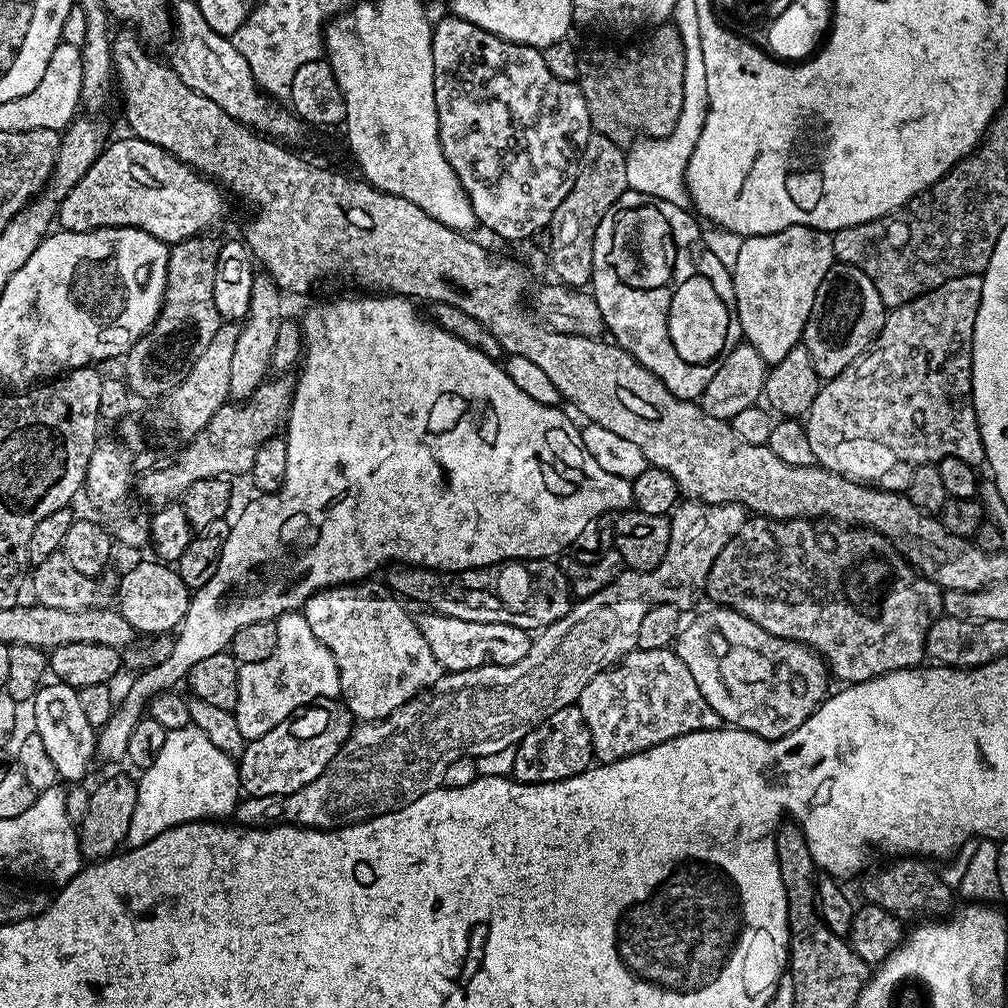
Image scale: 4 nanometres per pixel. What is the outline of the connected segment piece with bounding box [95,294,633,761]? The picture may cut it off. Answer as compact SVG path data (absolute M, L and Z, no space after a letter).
M356 294L360 296L340 296L337 300L324 300L321 304L316 304L302 319L302 367L299 369L300 376L295 377L296 389L292 395L292 405L290 406L290 414L288 415L288 423L286 425L286 478L282 482L282 486L277 492L257 495L257 500L252 500L240 512L240 517L235 521L231 521L228 537L226 538L226 546L222 546L222 558L218 558L218 570L214 570L214 578L210 578L210 582L206 582L206 586L195 589L191 593L188 601L188 612L184 616L184 621L180 624L178 631L175 633L174 650L171 651L170 658L166 658L166 662L152 668L148 671L141 671L136 681L128 688L128 693L124 696L124 701L119 701L118 707L113 711L112 717L103 728L99 729L96 738L96 756L104 760L121 760L123 761L128 755L128 743L130 742L130 730L134 730L134 726L145 715L148 701L153 700L159 692L166 692L177 687L176 683L183 681L188 675L188 671L193 668L198 662L202 662L202 658L210 658L210 654L218 654L225 651L231 645L234 634L238 630L242 630L242 626L250 626L250 622L258 622L259 620L275 621L277 616L282 616L286 612L295 612L310 599L315 592L322 588L330 588L333 584L350 584L359 582L365 578L371 577L372 572L376 572L380 567L391 565L393 562L403 562L408 566L418 568L438 568L441 572L461 572L467 568L486 568L490 564L503 564L509 560L538 560L541 558L555 557L555 552L571 549L578 534L586 527L586 522L598 515L604 513L615 513L617 510L628 510L633 507L632 503L632 481L626 478L618 478L614 474L606 474L606 470L602 470L602 466L598 466L598 462L594 462L588 457L584 450L584 443L580 437L581 429L576 428L576 424L563 412L563 407L543 404L542 402L534 402L534 398L530 398L530 394L522 394L522 390L518 390L518 386L514 386L514 382L510 382L508 372L505 369L500 369L496 365L497 361L491 356L482 354L478 350L474 350L474 346L466 346L466 342L462 342L458 338L454 338L454 334L450 334L446 330L442 330L439 324L431 319L422 317L416 313L417 305L413 303L409 297L394 296L391 294Z

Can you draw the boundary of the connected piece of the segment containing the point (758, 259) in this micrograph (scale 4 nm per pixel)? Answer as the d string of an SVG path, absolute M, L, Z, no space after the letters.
M801 224L772 235L745 237L735 266L730 270L732 285L741 335L758 350L765 365L771 366L782 361L796 344L801 343L805 322L809 320L814 298L817 297L818 286L835 263L831 233L803 227Z

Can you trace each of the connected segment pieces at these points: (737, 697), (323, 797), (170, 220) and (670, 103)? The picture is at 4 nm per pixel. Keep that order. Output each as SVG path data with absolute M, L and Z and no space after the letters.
M712 606L709 609L709 612L702 613L697 620L692 620L689 624L687 621L681 627L679 635L674 641L676 656L682 658L682 662L686 662L686 670L690 670L690 674L694 674L694 682L698 682L698 690L702 690L702 698L706 698L706 702L717 712L725 725L753 732L767 740L777 740L794 730L798 730L798 726L802 726L802 722L806 722L806 718L812 715L812 711L818 707L820 701L829 695L828 680L830 681L830 669L824 657L818 652L813 652L808 645L799 644L797 640L783 640L766 630L762 630L762 626L750 622L750 618L746 618L741 612L735 612L733 608Z
M684 502L671 513L670 519L670 544L664 561L654 570L625 570L593 596L577 599L564 617L535 637L522 662L514 662L510 666L487 664L474 670L449 672L441 675L432 687L419 692L413 700L398 706L398 710L386 718L357 723L338 754L334 754L326 770L322 770L314 782L283 799L279 796L248 796L241 799L236 805L235 823L240 826L264 826L269 822L285 820L306 828L325 830L335 829L337 825L357 824L360 820L405 808L410 802L422 798L422 794L441 787L442 774L446 774L446 766L450 766L454 758L475 758L495 754L507 747L516 748L528 731L543 722L556 708L575 705L582 690L599 672L613 667L636 648L638 628L648 610L656 604L674 604L684 610L699 592L701 595L705 591L714 558L718 558L718 554L722 554L722 546L738 534L745 522L746 510L741 504Z
M125 135L125 140L116 140L107 145L100 157L90 166L90 170L86 170L86 174L75 186L70 190L70 194L66 194L66 198L60 204L58 213L58 224L63 231L66 232L93 232L99 228L137 228L146 234L150 234L154 238L158 238L162 243L169 246L173 244L181 244L184 240L190 240L194 236L211 233L211 228L216 228L224 220L224 196L221 185L217 181L199 173L196 169L188 164L183 164L178 157L172 153L162 150L158 146L154 146L154 142L146 142L139 140L137 136Z
M669 22L660 25L658 28L651 29L647 33L641 44L632 44L629 48L592 48L589 52L586 50L580 52L580 61L578 62L578 83L582 94L586 98L586 110L590 110L590 122L592 123L593 132L602 134L606 138L610 138L615 144L621 146L631 145L633 142L641 138L659 138L665 136L674 126L674 122L678 120L678 114L682 112L682 102L684 101L684 47L682 46L682 38L678 34L675 24Z

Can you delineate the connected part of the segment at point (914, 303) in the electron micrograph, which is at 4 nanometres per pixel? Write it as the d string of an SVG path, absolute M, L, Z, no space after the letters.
M983 275L963 276L954 278L902 306L891 309L884 317L882 330L876 335L875 342L869 346L864 355L859 356L846 370L842 370L837 376L831 377L827 382L821 383L818 398L814 398L812 409L806 413L806 427L809 434L811 449L816 455L816 463L819 467L829 468L837 472L839 476L847 476L849 480L867 482L872 486L891 485L892 476L900 472L903 464L908 464L909 469L914 469L920 464L936 464L942 458L953 456L962 458L962 462L973 466L985 463L984 443L978 426L978 418L972 401L972 355L974 354L974 322L978 318L978 306L982 298Z

